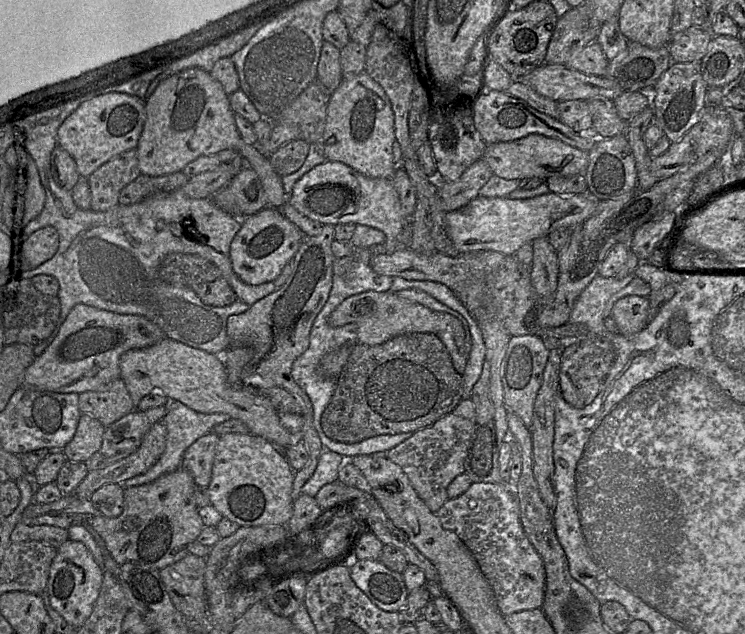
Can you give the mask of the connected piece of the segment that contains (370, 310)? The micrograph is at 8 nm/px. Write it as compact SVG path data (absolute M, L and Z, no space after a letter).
M368 291L346 298L330 314L328 323L331 327L355 323L357 325L357 342L374 346L403 334L437 334L451 325L453 320L454 317L450 314L430 310L419 303L399 297L391 291Z

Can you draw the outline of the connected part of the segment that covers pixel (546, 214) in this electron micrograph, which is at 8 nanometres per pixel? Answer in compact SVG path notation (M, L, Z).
M551 191L529 199L488 198L478 195L465 206L446 213L447 233L460 254L496 251L514 255L525 243L548 236L555 229L582 225L592 215L599 201L589 193L563 196Z

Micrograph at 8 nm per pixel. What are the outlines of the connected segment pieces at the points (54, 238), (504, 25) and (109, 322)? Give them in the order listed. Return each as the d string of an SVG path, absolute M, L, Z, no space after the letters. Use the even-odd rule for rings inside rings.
M46 226L33 232L28 237L23 237L22 231L22 248L20 271L35 268L53 258L59 247L59 234L52 226Z
M533 1L523 8L515 8L500 23L491 37L490 48L494 60L514 77L534 70L545 63L549 42L559 16L549 1Z
M77 304L61 324L50 345L26 369L21 388L77 394L100 390L120 378L122 354L152 346L164 337L163 331L143 316L118 314Z

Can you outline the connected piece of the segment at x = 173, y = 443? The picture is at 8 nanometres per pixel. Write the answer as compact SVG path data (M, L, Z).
M170 401L168 410L161 422L167 428L165 451L159 460L146 473L135 476L123 483L124 488L140 486L151 483L160 476L173 472L182 466L183 456L186 449L200 437L212 432L213 428L227 420L231 419L229 415L224 413L200 413L187 407L179 401Z

